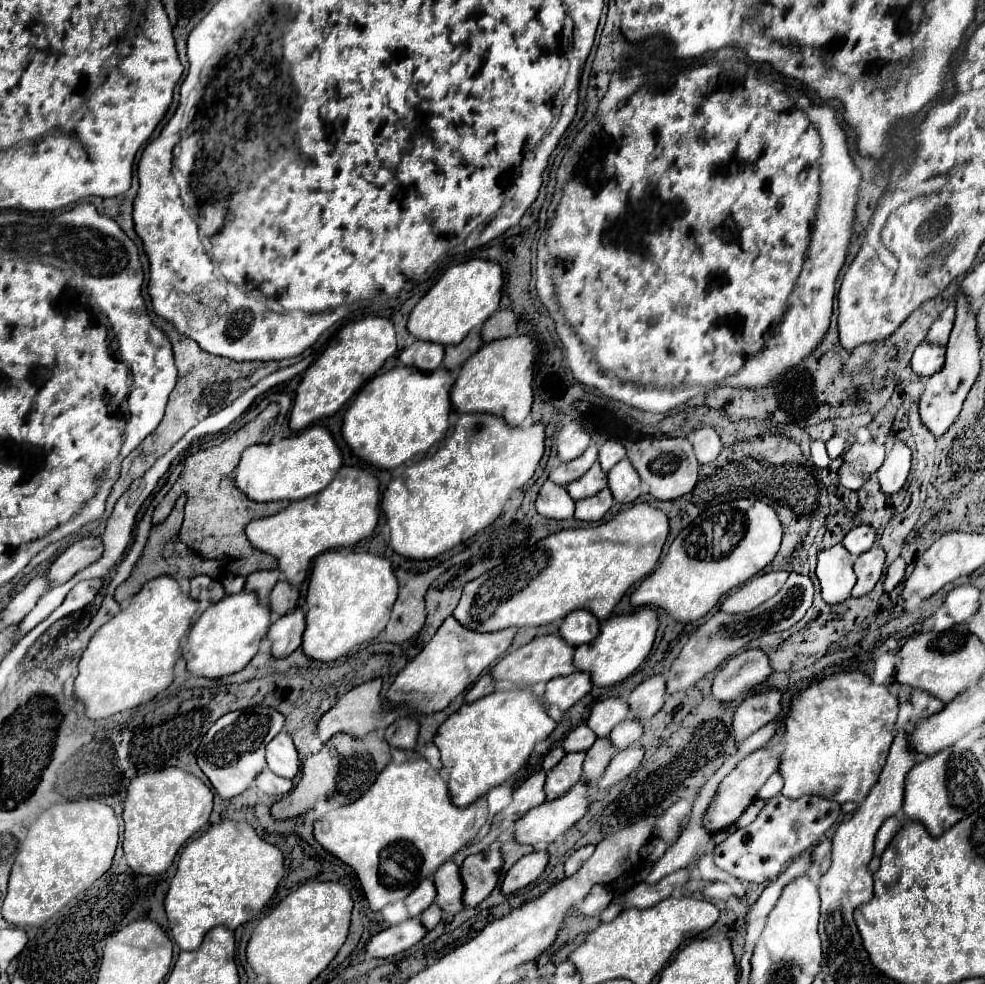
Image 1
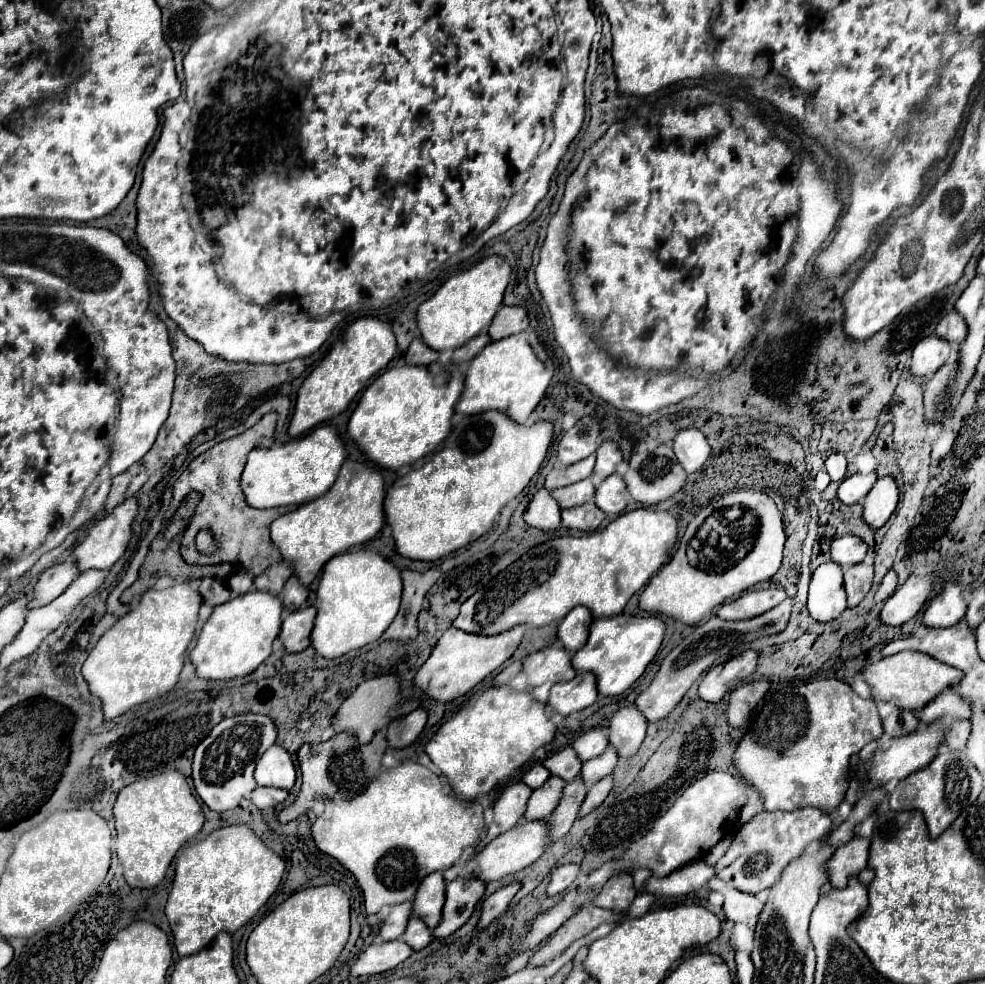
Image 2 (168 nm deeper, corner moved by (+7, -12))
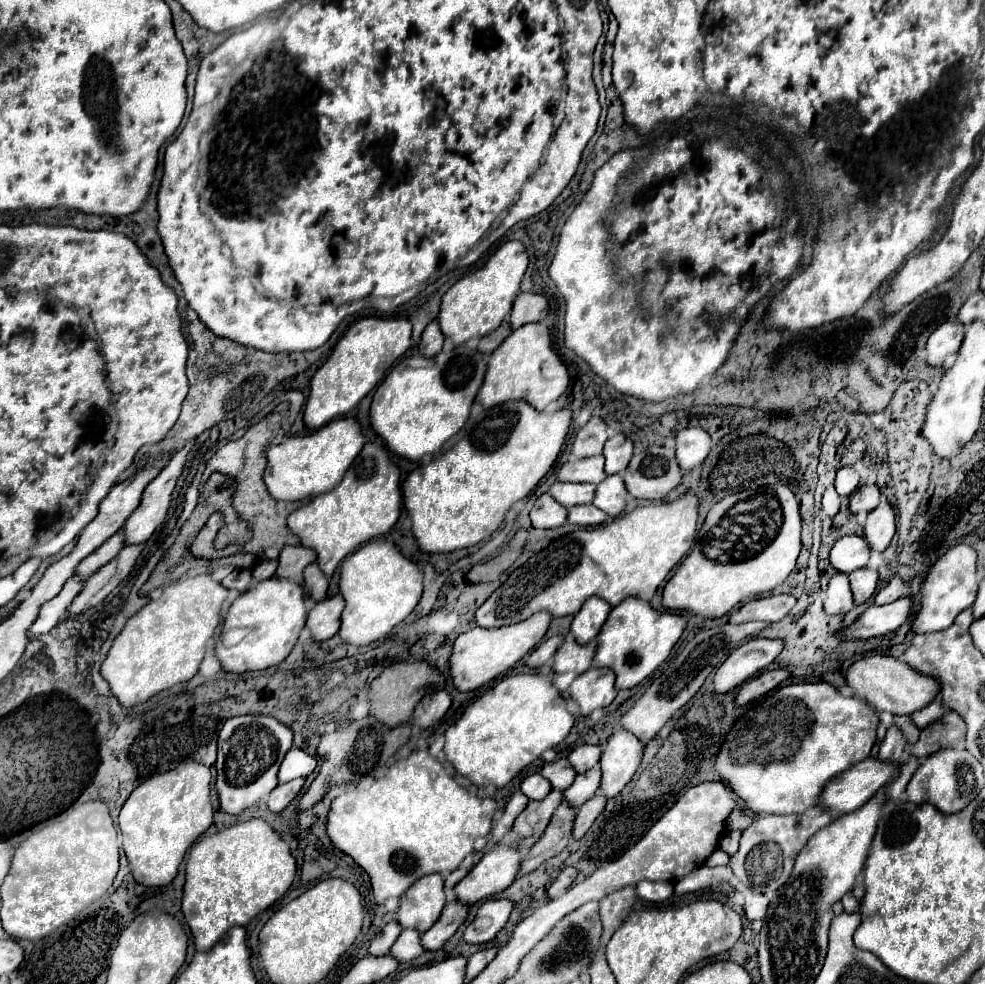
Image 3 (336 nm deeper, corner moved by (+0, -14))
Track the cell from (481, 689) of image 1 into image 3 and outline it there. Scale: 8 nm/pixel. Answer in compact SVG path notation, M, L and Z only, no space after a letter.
M554 636L554 638L544 640L538 648L532 650L532 654L530 654L528 660L526 660L526 666L528 666L528 668L540 668L540 666L544 666L546 662L550 662L552 654L556 652L556 648L560 646L562 640L564 640L564 636Z

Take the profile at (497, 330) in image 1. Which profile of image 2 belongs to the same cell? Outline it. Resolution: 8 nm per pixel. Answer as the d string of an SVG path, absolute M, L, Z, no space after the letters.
M501 306L501 310L495 314L493 324L489 328L491 340L501 340L513 334L523 332L529 326L527 310L521 306Z

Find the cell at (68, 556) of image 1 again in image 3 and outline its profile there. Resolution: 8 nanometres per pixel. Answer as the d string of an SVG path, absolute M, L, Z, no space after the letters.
M192 442L186 444L186 448L182 448L180 452L176 452L172 462L166 464L160 470L160 474L144 488L144 494L136 512L132 512L132 516L124 522L120 530L124 532L124 540L128 540L128 544L144 544L152 536L152 532L164 522L170 506L170 494L174 490L176 478L182 472L184 458L190 446Z

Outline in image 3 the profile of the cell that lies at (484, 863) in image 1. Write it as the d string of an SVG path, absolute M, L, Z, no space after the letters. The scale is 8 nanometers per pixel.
M452 900L446 904L446 908L442 910L442 916L438 918L438 922L422 934L422 946L426 950L438 950L442 948L442 944L460 928L460 924L466 920L470 906L460 904L458 900Z

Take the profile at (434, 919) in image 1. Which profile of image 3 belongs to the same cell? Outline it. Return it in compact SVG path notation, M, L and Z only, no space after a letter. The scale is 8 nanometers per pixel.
M406 928L402 930L402 934L398 936L398 940L394 942L390 954L394 958L398 958L400 962L408 962L408 960L414 960L418 958L420 954L424 952L424 946L420 944L420 932L412 930L412 928Z

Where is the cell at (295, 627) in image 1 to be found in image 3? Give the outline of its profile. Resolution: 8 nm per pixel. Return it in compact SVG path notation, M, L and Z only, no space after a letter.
M338 594L314 604L306 620L306 628L310 630L314 642L328 640L338 632L342 608L344 608L344 600Z

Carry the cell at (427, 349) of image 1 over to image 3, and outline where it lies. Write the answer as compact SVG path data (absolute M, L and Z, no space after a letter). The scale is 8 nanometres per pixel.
M430 322L426 326L426 330L422 332L422 340L420 340L420 354L424 354L426 358L432 358L436 356L440 350L442 350L442 342L444 342L444 336L440 332L440 326L438 322Z

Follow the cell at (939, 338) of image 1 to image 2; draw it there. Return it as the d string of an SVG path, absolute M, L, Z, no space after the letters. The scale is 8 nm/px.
M957 310L949 312L949 314L947 314L945 318L941 318L941 322L937 324L937 336L949 340L949 344L951 344L953 350L967 338L967 334L969 334L967 322L965 322L965 318L963 318Z

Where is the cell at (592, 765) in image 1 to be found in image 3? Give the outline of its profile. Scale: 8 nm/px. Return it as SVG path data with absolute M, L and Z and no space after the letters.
M562 800L562 804L556 808L548 828L544 830L544 836L540 836L540 840L528 850L526 858L522 860L520 872L528 874L534 872L540 864L544 864L548 858L556 856L558 852L562 852L568 842L572 840L572 824L576 818L578 808L570 806L566 800Z

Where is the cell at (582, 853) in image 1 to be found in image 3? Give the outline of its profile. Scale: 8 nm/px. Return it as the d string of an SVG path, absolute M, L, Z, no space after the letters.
M566 866L566 868L558 874L558 878L552 882L552 886L548 888L548 898L556 898L556 896L564 894L564 892L574 884L576 876L578 876L578 870Z

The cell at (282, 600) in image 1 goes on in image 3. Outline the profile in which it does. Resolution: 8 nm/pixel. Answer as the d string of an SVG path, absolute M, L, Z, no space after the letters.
M314 562L304 570L304 594L306 598L320 602L326 598L326 592L328 592L328 578L318 570Z

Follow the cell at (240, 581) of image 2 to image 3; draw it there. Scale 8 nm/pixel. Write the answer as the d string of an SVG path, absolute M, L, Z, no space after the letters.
M260 562L254 570L252 570L252 576L256 582L262 582L264 578L270 578L276 570L276 562Z

